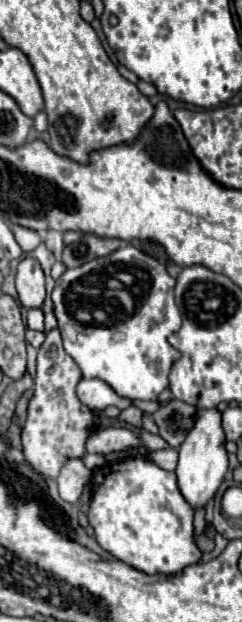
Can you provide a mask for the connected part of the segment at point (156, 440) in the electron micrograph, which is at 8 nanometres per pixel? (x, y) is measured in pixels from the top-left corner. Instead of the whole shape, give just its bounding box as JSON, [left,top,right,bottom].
[138,429,170,451]

